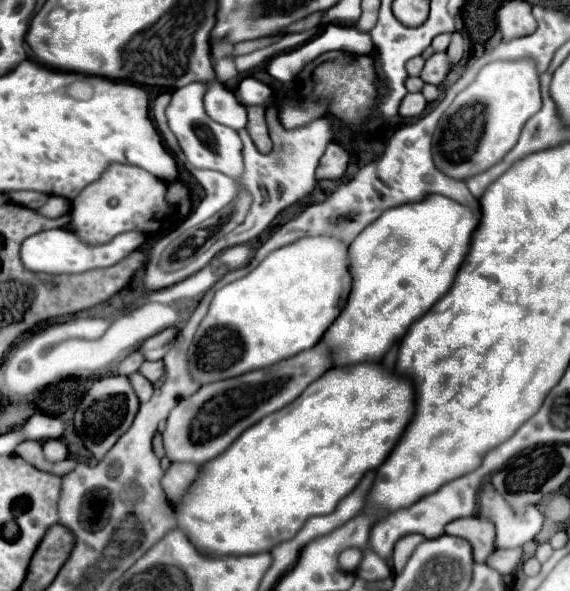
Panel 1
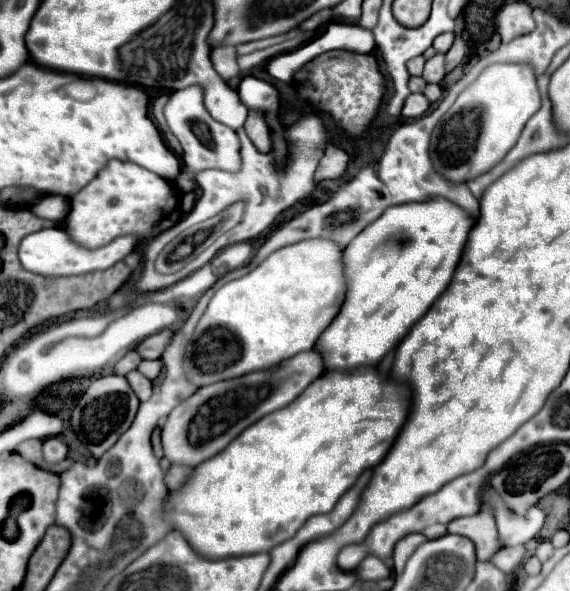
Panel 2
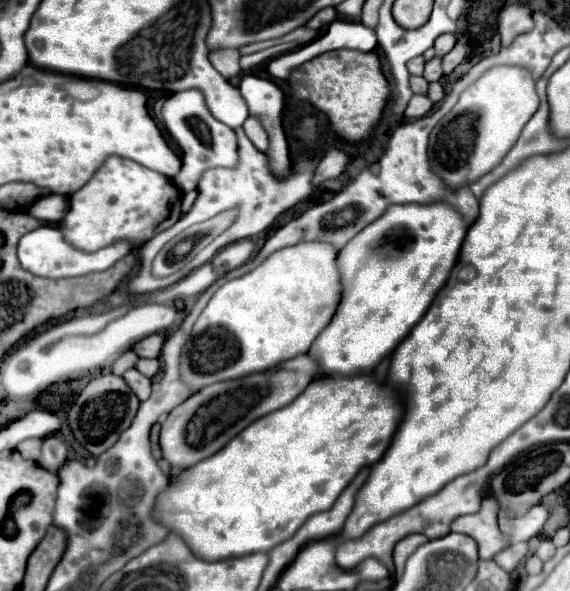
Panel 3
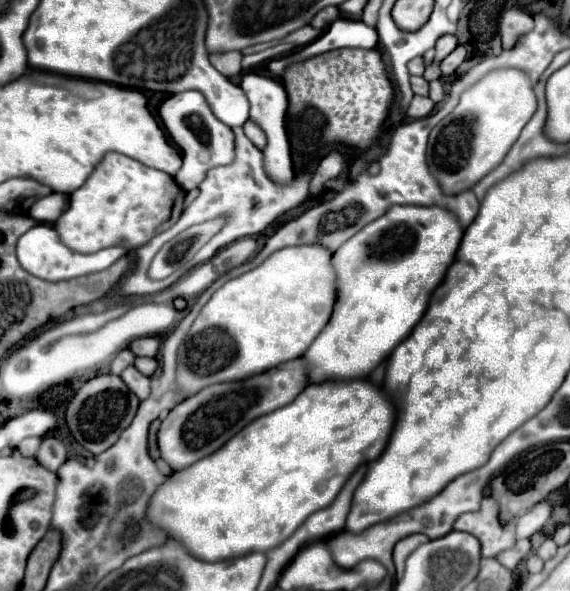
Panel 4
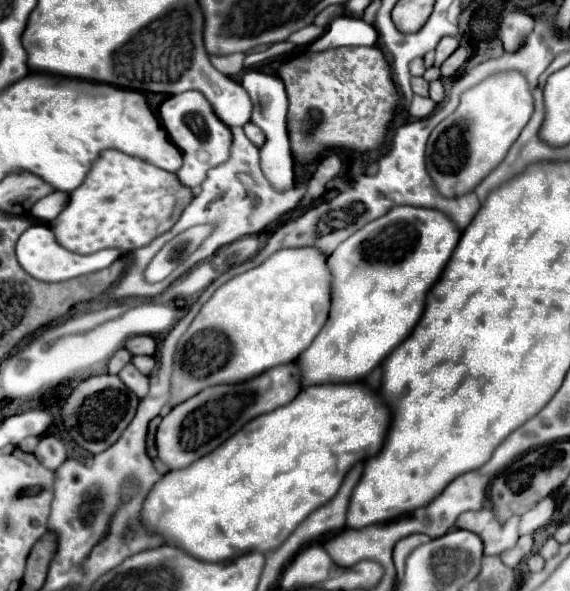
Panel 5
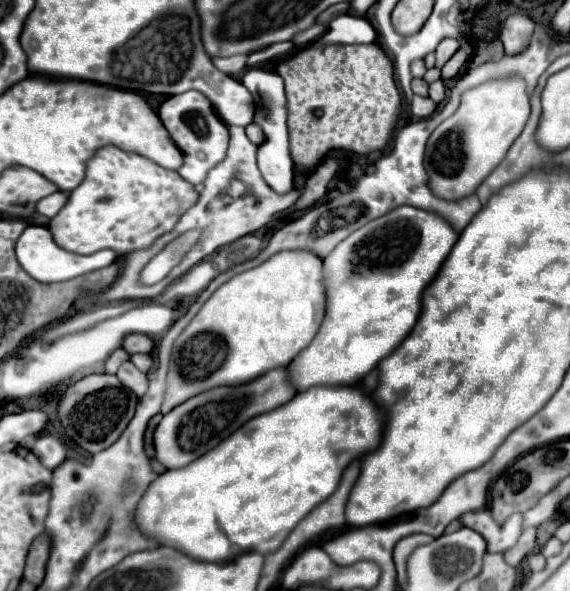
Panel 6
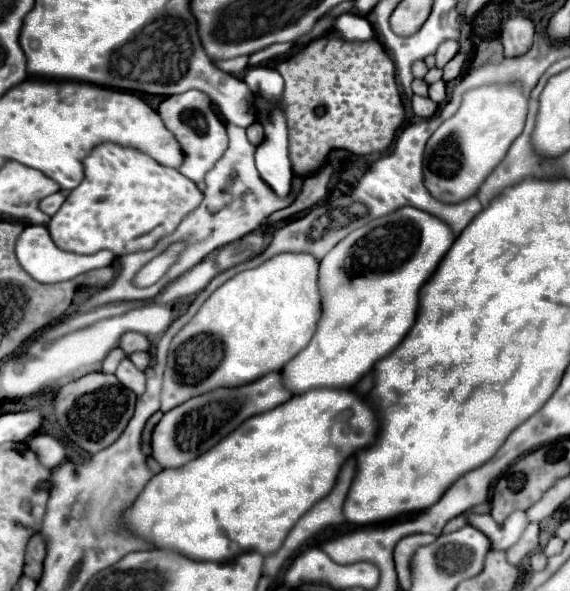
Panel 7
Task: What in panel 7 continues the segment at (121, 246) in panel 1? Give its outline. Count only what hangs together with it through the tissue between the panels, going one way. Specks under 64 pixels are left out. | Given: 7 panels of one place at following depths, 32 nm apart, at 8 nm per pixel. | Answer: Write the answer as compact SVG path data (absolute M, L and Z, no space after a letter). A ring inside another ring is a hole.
M26 226L24 232L20 234L18 242L16 242L16 256L18 256L18 262L20 266L38 282L46 282L46 284L52 284L52 282L64 282L64 280L72 280L84 272L90 272L90 270L96 270L96 268L104 268L104 266L110 266L114 264L116 256L108 250L100 250L92 256L80 256L80 254L72 254L72 252L64 252L60 250L52 238L50 238L50 232L46 226Z

